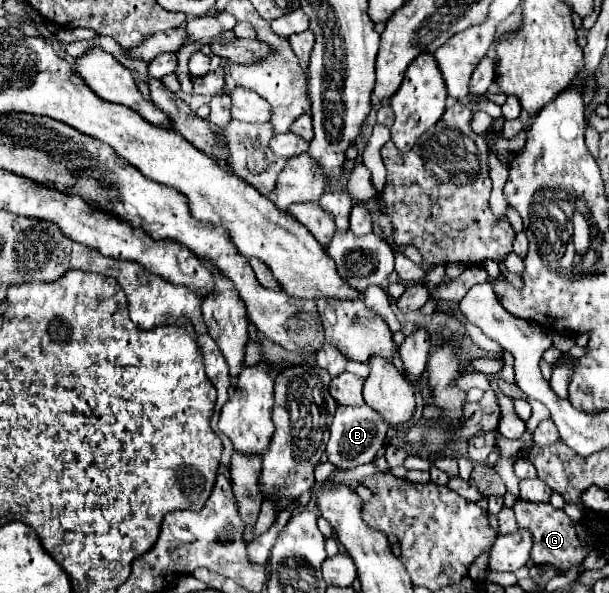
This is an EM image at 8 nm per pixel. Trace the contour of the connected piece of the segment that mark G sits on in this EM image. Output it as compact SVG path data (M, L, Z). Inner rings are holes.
M520 498L514 504L514 512L516 512L518 526L532 532L531 558L535 565L550 562L550 564L558 566L560 570L568 570L570 566L580 564L582 558L588 554L588 550L582 546L578 536L576 536L574 522L566 516L564 510L558 510L552 504L534 504L534 502Z

